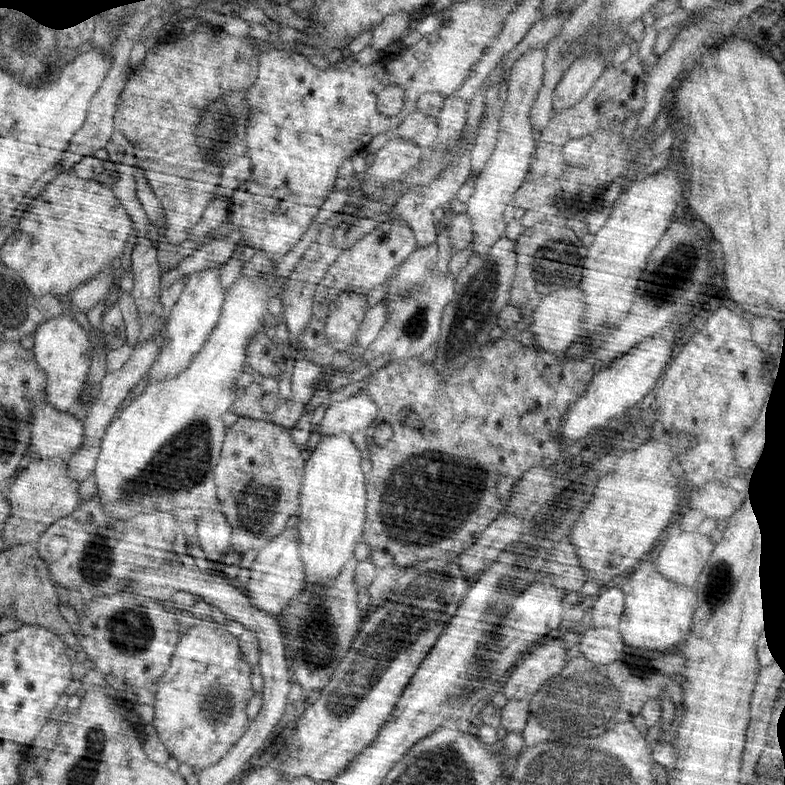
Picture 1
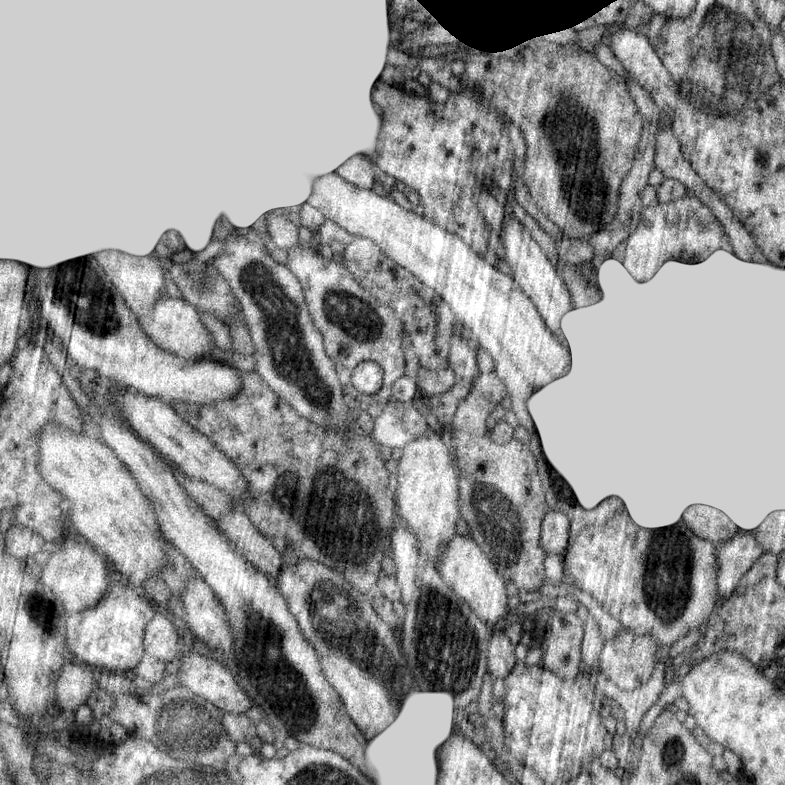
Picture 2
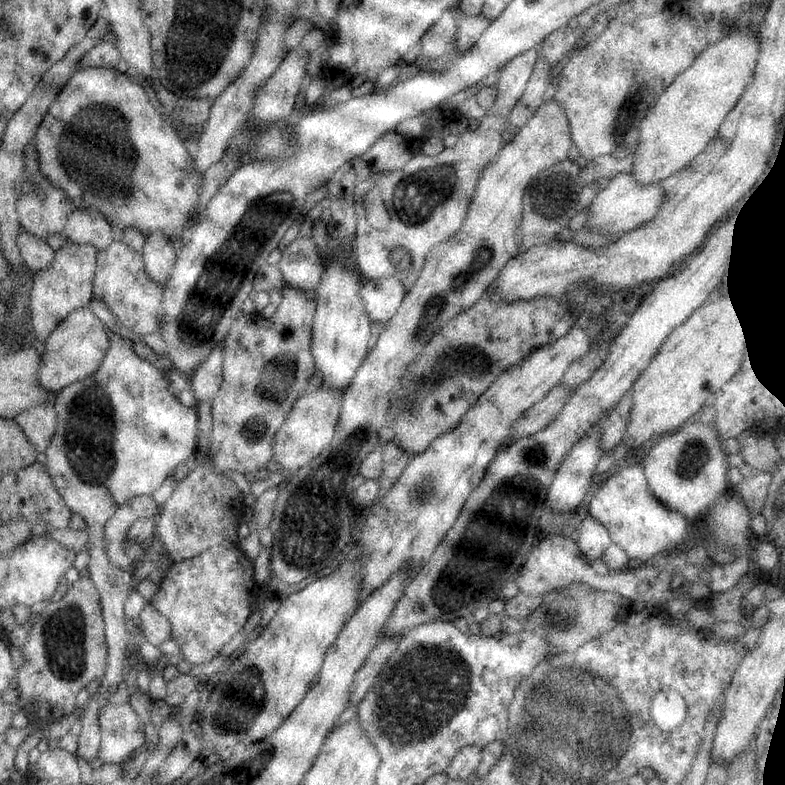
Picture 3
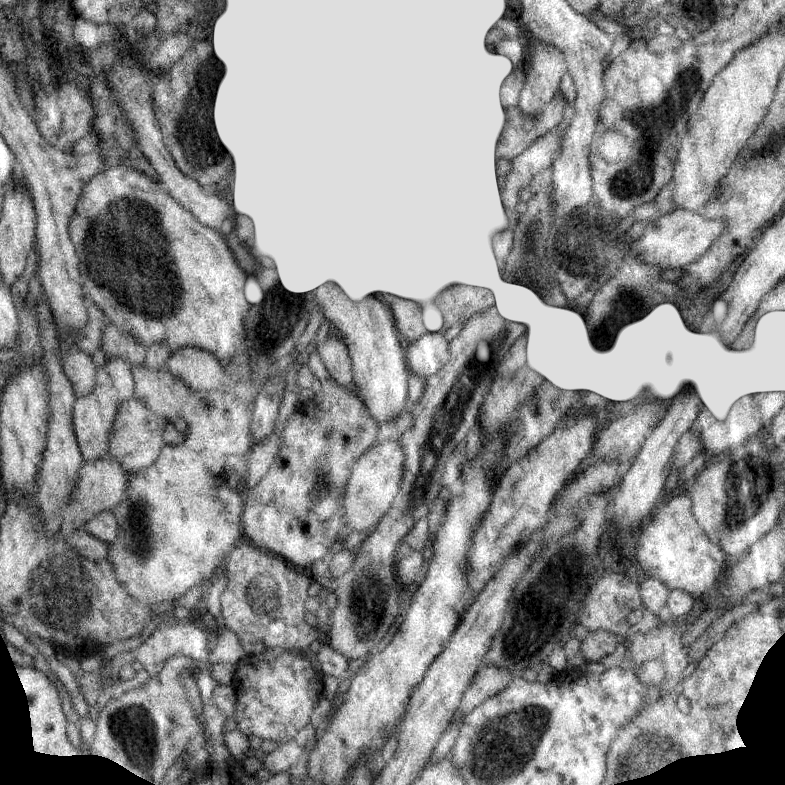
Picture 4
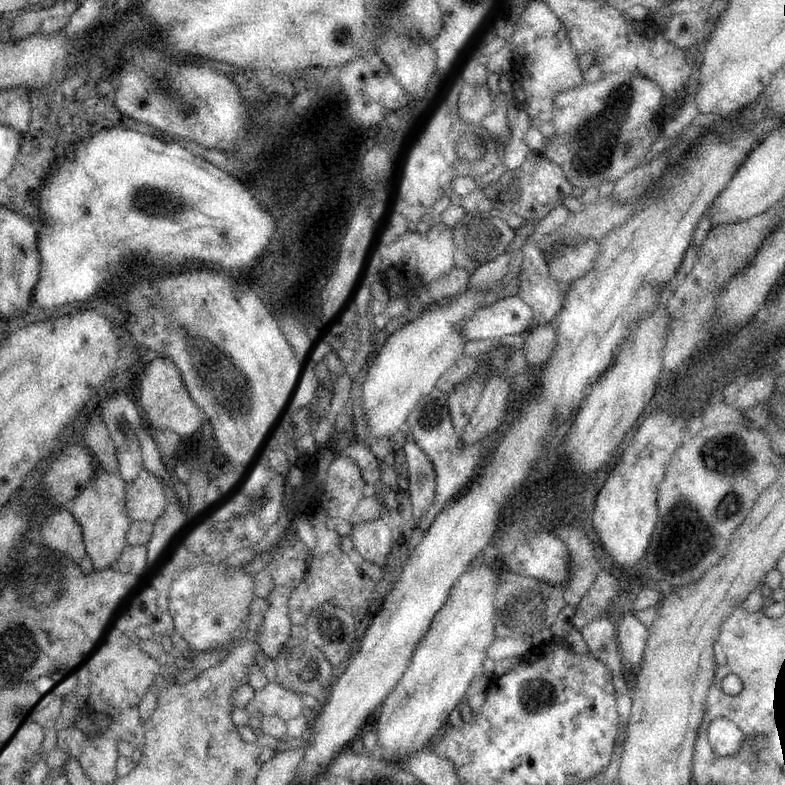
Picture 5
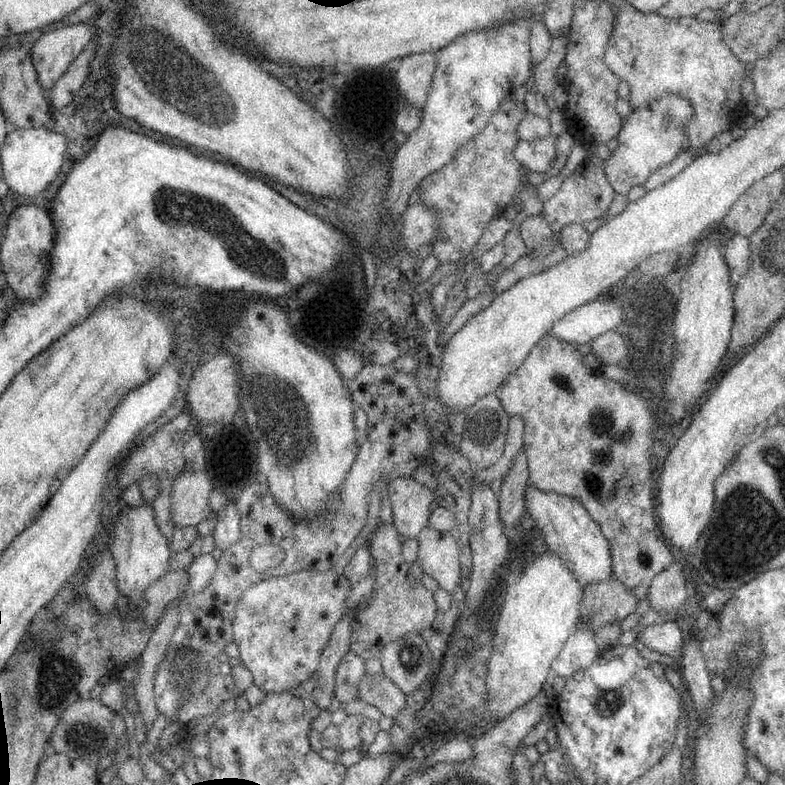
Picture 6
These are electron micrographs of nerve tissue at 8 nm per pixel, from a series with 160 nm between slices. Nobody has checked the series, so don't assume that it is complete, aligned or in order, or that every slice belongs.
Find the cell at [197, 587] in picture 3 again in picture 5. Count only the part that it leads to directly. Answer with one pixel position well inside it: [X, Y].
[273, 699]

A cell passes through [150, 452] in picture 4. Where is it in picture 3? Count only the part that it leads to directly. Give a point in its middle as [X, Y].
[76, 349]

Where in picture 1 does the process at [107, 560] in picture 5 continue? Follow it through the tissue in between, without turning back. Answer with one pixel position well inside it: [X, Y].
[63, 349]

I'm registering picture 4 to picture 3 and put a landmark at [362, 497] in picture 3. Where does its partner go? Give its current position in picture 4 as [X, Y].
[417, 567]

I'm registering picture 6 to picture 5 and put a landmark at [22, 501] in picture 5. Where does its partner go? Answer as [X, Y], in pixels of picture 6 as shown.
[55, 511]

